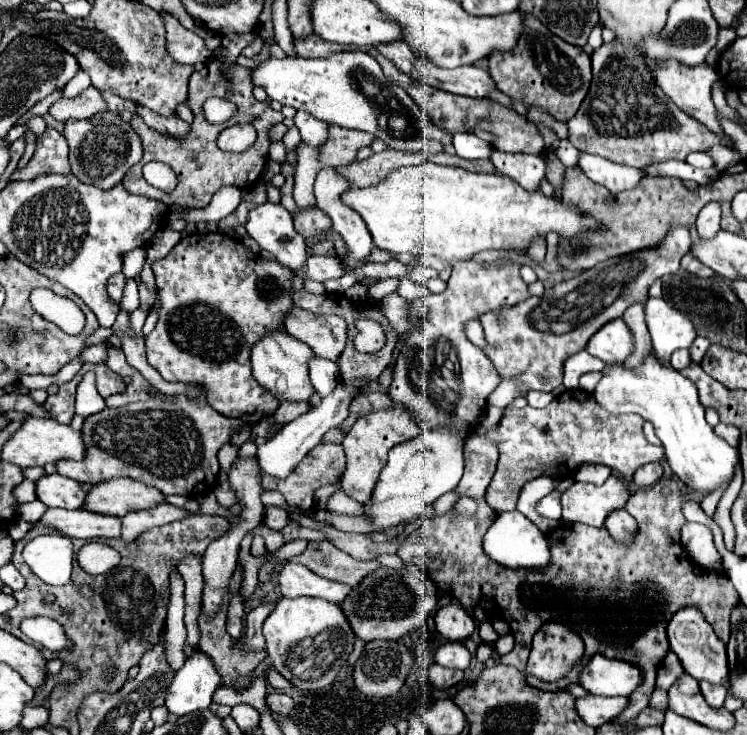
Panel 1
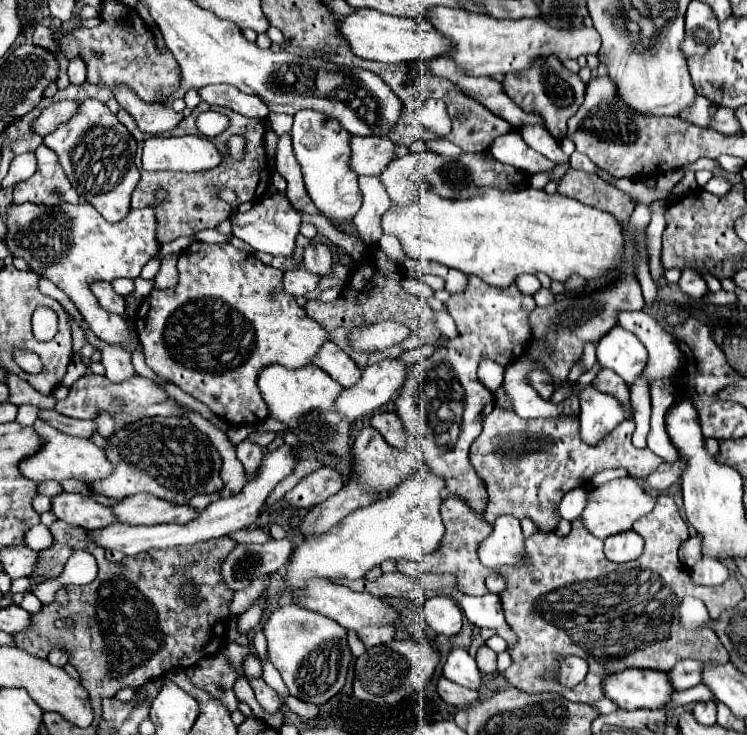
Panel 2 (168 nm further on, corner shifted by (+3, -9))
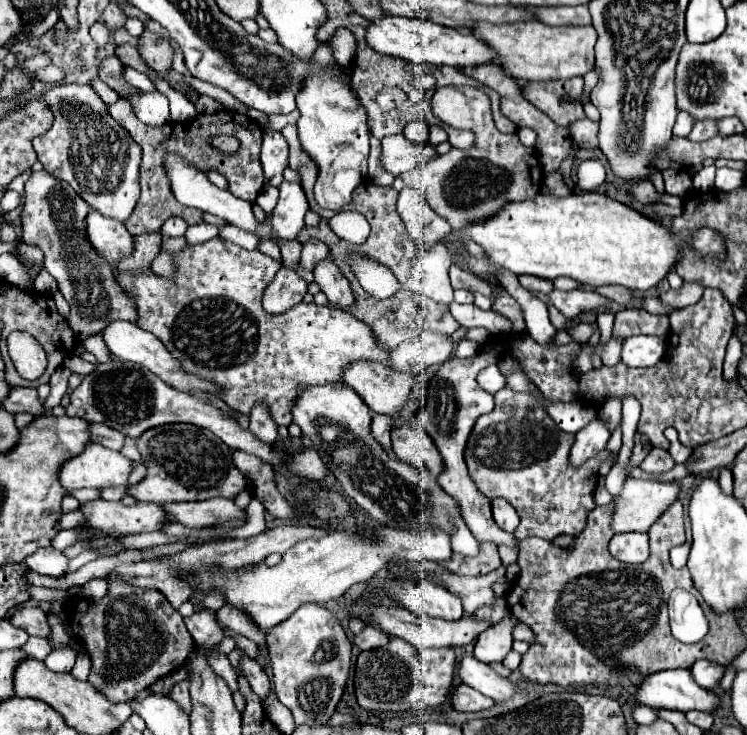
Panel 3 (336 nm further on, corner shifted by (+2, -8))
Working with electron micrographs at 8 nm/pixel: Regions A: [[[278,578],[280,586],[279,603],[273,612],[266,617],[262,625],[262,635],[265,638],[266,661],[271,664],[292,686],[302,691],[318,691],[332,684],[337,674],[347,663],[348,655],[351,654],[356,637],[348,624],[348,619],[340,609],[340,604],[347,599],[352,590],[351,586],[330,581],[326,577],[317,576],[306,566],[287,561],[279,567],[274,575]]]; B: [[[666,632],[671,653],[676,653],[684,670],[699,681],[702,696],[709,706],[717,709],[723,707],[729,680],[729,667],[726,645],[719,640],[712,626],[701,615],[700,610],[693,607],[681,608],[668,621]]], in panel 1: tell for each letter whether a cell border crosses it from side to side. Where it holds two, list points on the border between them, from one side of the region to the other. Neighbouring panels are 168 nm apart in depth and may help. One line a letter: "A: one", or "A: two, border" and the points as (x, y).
A: two, border (280, 597), (307, 595), (322, 597), (339, 604)
B: two, border (699, 681), (705, 679), (711, 683), (721, 683), (726, 686)

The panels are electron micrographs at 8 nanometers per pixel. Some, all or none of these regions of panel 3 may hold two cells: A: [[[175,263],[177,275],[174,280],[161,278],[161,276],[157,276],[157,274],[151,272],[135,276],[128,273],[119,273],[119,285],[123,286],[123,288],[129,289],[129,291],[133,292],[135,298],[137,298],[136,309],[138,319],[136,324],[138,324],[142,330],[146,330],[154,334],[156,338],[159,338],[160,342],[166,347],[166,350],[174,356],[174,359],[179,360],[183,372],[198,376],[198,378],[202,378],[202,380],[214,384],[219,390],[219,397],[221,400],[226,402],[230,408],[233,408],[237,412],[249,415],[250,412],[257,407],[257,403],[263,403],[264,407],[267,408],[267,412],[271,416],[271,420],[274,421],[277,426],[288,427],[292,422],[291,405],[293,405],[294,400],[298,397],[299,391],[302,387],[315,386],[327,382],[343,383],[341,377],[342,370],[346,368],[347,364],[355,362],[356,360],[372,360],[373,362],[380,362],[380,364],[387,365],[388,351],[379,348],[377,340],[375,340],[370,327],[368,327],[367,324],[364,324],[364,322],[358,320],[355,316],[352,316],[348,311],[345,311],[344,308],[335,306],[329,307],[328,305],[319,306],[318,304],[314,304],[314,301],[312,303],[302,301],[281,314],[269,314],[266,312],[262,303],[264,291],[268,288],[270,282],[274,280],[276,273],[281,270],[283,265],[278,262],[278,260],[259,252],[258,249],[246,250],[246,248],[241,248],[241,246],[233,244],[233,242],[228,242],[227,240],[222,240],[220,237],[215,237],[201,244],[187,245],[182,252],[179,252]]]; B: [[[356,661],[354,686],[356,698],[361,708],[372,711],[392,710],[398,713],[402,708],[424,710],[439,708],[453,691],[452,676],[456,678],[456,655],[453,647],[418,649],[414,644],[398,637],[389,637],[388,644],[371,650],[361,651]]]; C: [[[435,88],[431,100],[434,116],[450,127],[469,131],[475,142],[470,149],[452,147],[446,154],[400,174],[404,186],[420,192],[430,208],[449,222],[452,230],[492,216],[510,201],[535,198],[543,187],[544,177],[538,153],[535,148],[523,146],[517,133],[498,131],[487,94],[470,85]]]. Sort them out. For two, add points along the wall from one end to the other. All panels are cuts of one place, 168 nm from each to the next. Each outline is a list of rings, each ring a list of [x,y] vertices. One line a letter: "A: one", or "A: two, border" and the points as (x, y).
A: one
B: one
C: one

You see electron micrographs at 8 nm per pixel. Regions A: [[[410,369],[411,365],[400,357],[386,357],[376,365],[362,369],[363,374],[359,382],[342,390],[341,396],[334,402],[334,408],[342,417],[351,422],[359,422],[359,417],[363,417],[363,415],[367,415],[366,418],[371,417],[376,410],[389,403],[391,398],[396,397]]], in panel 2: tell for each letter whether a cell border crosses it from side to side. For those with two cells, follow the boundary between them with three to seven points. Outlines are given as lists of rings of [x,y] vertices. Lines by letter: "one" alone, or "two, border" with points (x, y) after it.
A: one

